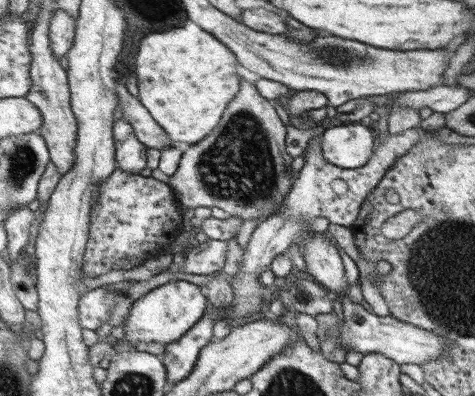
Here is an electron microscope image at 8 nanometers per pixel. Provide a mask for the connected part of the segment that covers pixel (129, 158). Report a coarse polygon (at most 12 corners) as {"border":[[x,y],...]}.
{"border":[[116,122],[117,169],[132,175],[146,167],[146,145],[130,123]]}

